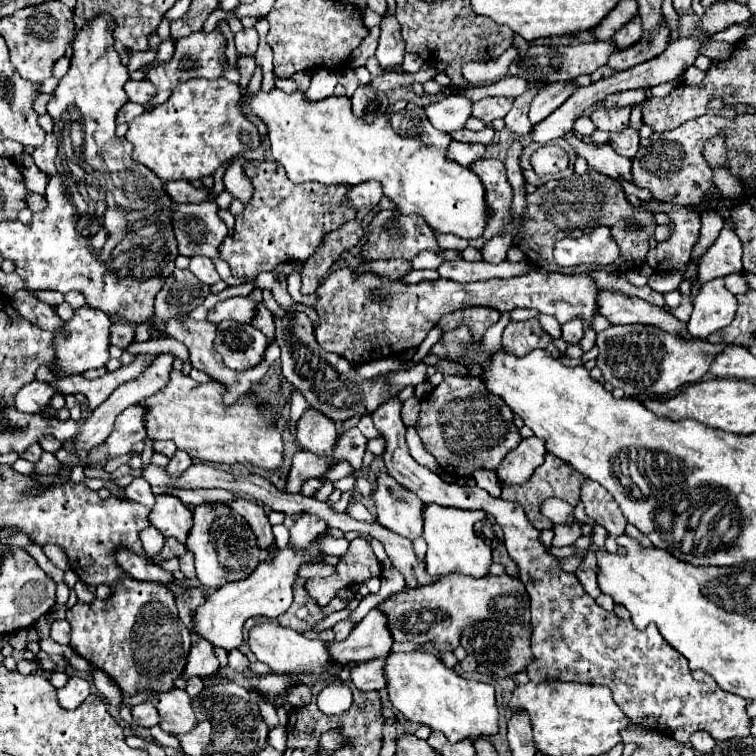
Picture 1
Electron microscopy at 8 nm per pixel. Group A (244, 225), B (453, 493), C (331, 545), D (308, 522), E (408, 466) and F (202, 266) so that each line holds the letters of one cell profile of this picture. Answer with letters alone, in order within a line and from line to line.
A
B E
C
D
F

